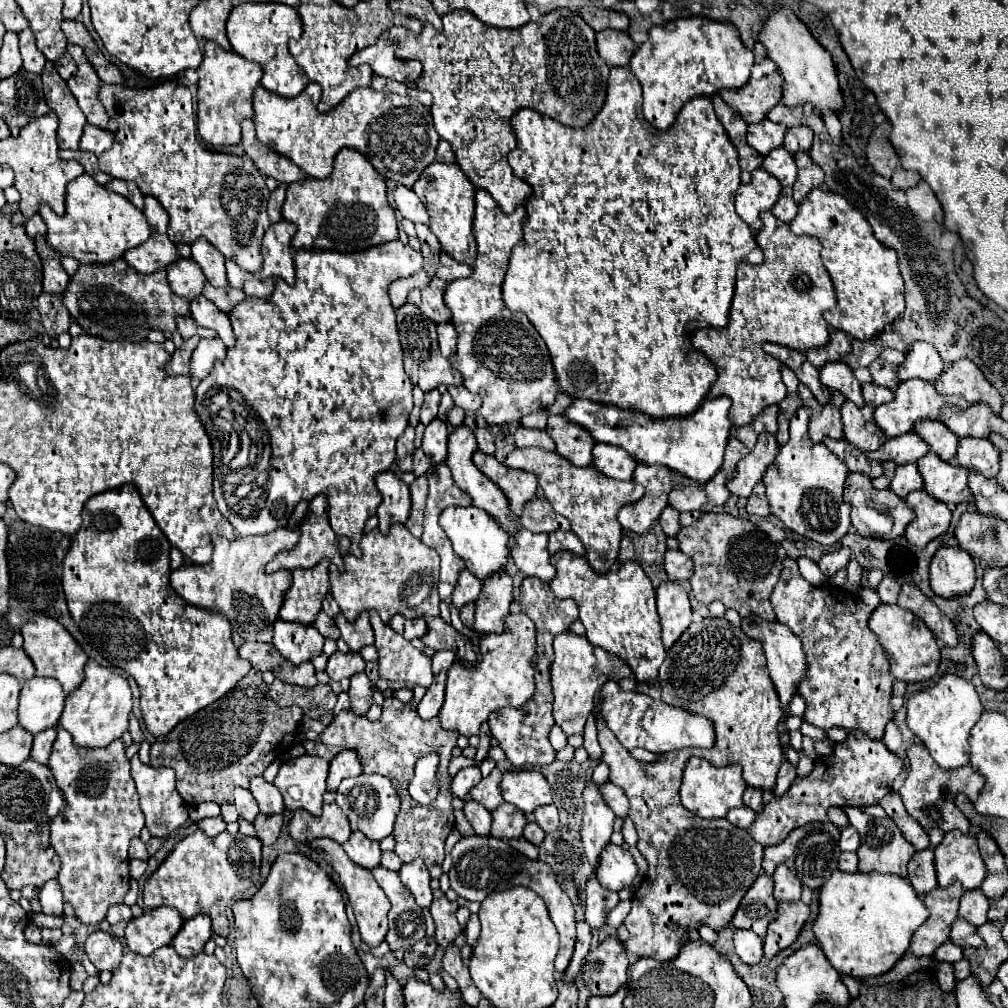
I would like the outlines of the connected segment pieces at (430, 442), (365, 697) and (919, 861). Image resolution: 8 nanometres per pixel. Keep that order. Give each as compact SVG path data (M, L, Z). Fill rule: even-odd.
M434 418L426 430L424 430L424 438L422 438L422 450L426 452L426 456L434 462L440 464L446 458L446 444L448 444L448 432L446 432L446 422L442 418Z
M364 672L356 674L352 680L350 680L350 690L348 690L348 696L350 696L350 710L356 714L356 716L366 716L368 708L372 706L372 690L370 690L370 680Z
M926 848L916 852L908 862L908 880L918 896L934 890L938 886L936 872L934 872L934 850Z

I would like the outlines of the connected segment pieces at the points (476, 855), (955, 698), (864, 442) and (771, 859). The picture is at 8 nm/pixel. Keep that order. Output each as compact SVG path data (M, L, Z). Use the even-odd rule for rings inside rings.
M472 836L462 838L452 848L452 868L450 868L450 888L458 892L458 896L466 900L482 902L488 894L496 890L504 890L510 886L526 886L534 890L546 904L550 918L560 934L560 952L556 956L556 972L564 974L570 958L574 954L574 942L576 942L576 920L574 920L574 906L566 892L560 888L560 884L554 878L554 872L548 864L540 860L530 860L524 854L510 848L508 842L492 838L492 836Z
M944 674L934 686L908 694L906 708L908 708L908 728L920 738L920 742L928 748L930 756L938 762L940 768L952 770L968 764L970 760L968 734L982 714L980 698L968 680L956 674Z
M846 400L840 410L842 410L842 424L844 424L844 438L852 446L866 452L866 450L876 450L880 448L880 444L886 442L886 434L878 430L872 418L874 408L870 406L858 408L856 404Z
M810 822L806 826L792 830L784 842L768 846L764 850L762 868L770 876L778 864L786 864L802 880L802 884L816 890L838 868L838 856L840 856L838 838L840 838L840 828L836 828L832 822Z

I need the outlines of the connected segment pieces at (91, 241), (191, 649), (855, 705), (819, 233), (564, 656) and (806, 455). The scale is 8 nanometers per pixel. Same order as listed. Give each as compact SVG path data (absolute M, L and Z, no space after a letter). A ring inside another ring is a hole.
M80 174L68 182L64 216L58 216L48 204L40 204L38 214L48 226L46 240L50 246L84 264L108 264L120 258L126 250L146 242L152 234L152 226L146 222L142 210L138 210L122 194L100 186L96 180L92 180L90 174Z
M132 484L106 490L84 504L82 528L62 560L62 588L80 632L108 662L134 676L142 694L144 724L152 736L168 734L178 722L222 698L250 670L232 644L228 618L218 610L190 606L170 590L170 542Z
M784 558L780 580L770 596L776 620L786 624L800 640L806 654L806 676L800 680L798 694L806 702L804 718L812 726L830 730L834 726L850 730L864 730L868 736L880 740L886 722L894 716L890 708L890 694L894 678L888 672L886 654L868 628L872 610L858 600L856 594L836 586L814 588L798 572L796 560Z
M824 188L812 190L798 206L798 214L790 222L790 228L798 236L816 236L822 244L822 262L834 282L834 290L838 298L836 308L824 314L824 320L830 324L830 328L844 330L846 334L858 340L872 340L884 330L888 322L894 322L898 318L898 314L904 310L904 284L898 270L896 252L874 238L868 220L860 214L860 210L856 210L856 206L852 206L848 198Z
M564 632L554 638L554 660L550 666L552 692L554 692L554 720L566 734L582 734L588 716L596 708L598 692L608 680L616 680L622 690L636 690L636 678L626 662L616 654L596 648L586 636Z
M806 406L798 408L790 420L790 440L780 446L776 460L764 472L762 482L772 514L780 518L788 530L818 544L832 546L840 542L850 528L850 506L842 498L848 468L840 458L828 452L824 444L812 444L808 422L810 410Z

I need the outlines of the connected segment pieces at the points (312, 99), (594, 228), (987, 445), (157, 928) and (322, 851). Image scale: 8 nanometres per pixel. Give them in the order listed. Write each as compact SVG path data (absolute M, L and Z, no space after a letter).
M308 84L296 98L282 98L258 86L254 90L254 126L258 140L296 162L312 178L326 178L332 172L336 152L342 148L360 150L386 180L408 188L434 162L440 136L434 130L430 110L414 98L384 90L376 92L374 88L356 88L330 112L318 112L318 102L320 86L316 84Z
M610 68L606 100L594 120L584 128L564 126L550 116L544 116L536 110L522 108L512 116L512 130L516 134L516 148L508 154L508 162L516 176L526 180L532 186L532 196L526 200L526 218L524 218L524 238L518 246L514 246L508 270L502 284L502 300L510 310L524 312L528 320L534 324L542 340L550 350L550 358L556 370L560 390L574 394L578 398L588 398L594 402L614 404L620 408L636 408L654 418L662 416L684 416L692 414L700 402L706 398L710 384L716 380L714 366L690 344L690 334L698 328L720 328L728 324L728 310L734 294L736 280L736 264L760 264L764 262L764 254L758 248L752 230L734 210L734 192L740 186L740 166L738 166L738 150L732 146L724 126L718 122L712 98L696 96L688 100L678 120L668 130L652 128L642 116L642 86L632 70L626 68Z
M960 438L956 462L968 470L974 470L986 478L994 478L1000 470L998 464L1000 452L992 446L988 438Z
M170 906L146 910L140 918L128 920L126 946L140 956L150 956L154 950L172 942L182 922L182 916Z
M316 838L310 842L310 848L314 848L328 864L332 864L332 868L340 874L342 878L342 884L348 892L348 898L350 898L350 904L352 904L352 910L354 910L354 916L356 916L356 922L358 922L358 928L360 928L360 936L362 936L362 942L366 942L368 946L378 946L384 938L386 938L386 932L388 932L388 910L390 910L390 900L388 896L384 894L384 890L376 884L374 876L370 874L370 870L366 868L360 868L356 866L348 856L346 852L342 850L342 846L338 842L332 842L330 838Z

